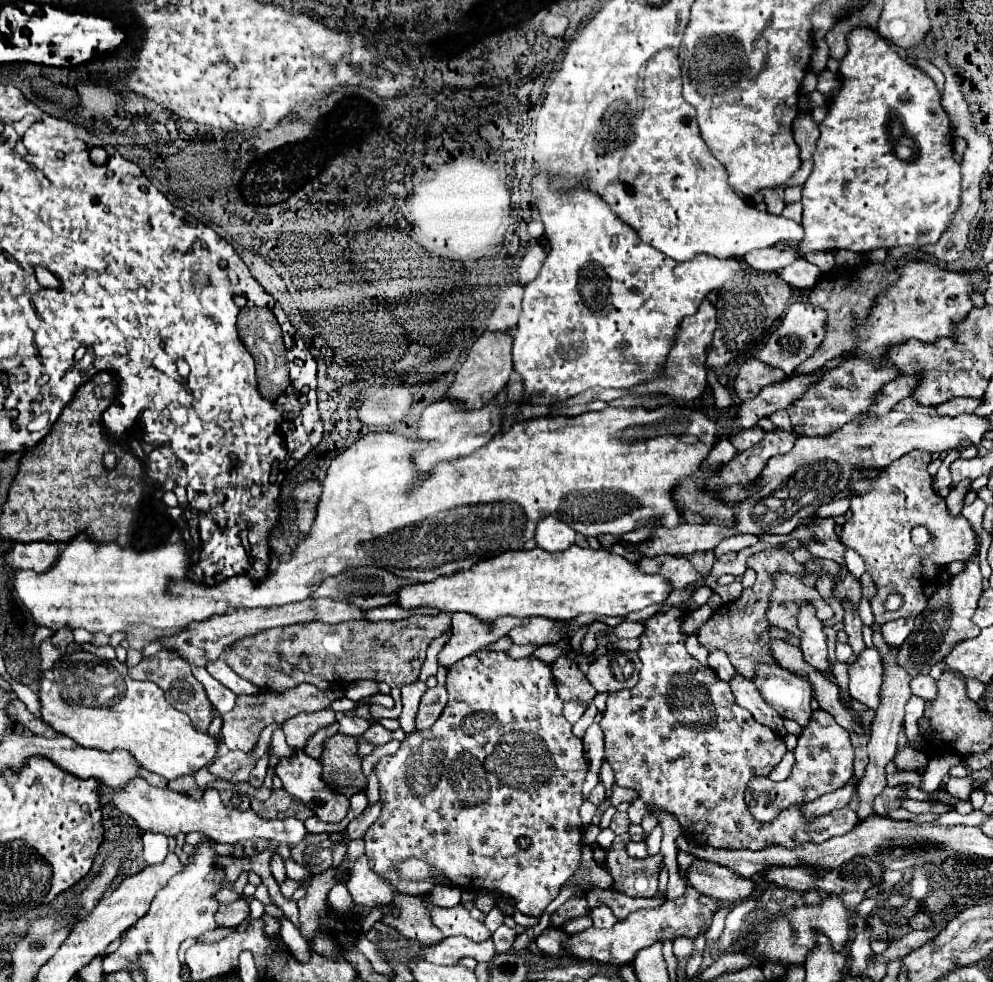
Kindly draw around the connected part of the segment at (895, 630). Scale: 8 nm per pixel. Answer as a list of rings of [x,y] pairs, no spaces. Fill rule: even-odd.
[[[906,616],[886,622],[882,626],[882,636],[888,646],[900,646],[910,636],[912,630],[914,630],[914,616]]]

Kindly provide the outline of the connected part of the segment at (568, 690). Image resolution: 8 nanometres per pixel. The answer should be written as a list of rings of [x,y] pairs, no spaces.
[[[560,656],[556,662],[552,662],[552,674],[560,700],[582,702],[584,706],[588,706],[588,702],[596,696],[596,690],[580,672],[576,660],[570,656]]]

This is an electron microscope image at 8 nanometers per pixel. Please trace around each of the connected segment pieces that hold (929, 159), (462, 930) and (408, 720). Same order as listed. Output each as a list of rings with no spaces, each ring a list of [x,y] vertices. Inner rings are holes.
[[[864,26],[848,34],[848,54],[842,58],[840,76],[842,88],[820,124],[822,134],[814,152],[814,170],[802,190],[804,238],[798,250],[778,254],[778,250],[762,248],[746,254],[744,262],[756,270],[780,270],[810,252],[832,252],[840,248],[870,252],[876,248],[926,246],[938,242],[962,204],[962,172],[952,156],[952,128],[942,108],[942,94],[936,82],[926,72],[906,64],[874,30]],[[902,140],[914,150],[910,158],[900,158],[896,152]]]
[[[420,894],[420,900],[424,904],[424,908],[428,910],[428,916],[432,920],[432,924],[442,930],[444,936],[468,936],[472,940],[488,940],[492,936],[492,932],[478,920],[474,920],[470,916],[470,912],[466,908],[452,906],[452,908],[440,908],[436,904],[432,904],[428,900],[426,894]]]
[[[416,682],[416,684],[410,684],[410,686],[404,686],[402,688],[402,714],[400,714],[400,724],[402,724],[402,730],[406,734],[414,732],[416,726],[414,726],[414,718],[416,718],[416,712],[418,712],[418,704],[420,704],[420,698],[424,696],[426,692],[426,684],[424,682]]]

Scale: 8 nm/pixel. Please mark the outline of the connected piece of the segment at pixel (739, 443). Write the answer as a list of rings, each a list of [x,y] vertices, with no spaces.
[[[754,426],[750,430],[740,430],[740,432],[730,434],[730,442],[732,442],[732,446],[736,448],[738,454],[744,452],[744,450],[748,450],[756,442],[760,442],[762,438],[764,438],[764,430],[760,426]]]

